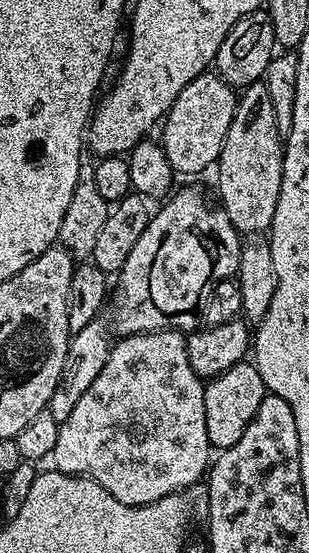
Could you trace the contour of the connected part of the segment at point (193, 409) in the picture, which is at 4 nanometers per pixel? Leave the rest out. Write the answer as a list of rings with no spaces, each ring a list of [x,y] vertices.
[[[147,331],[144,335],[118,338],[110,346],[99,377],[95,377],[87,393],[79,397],[75,409],[71,409],[71,417],[60,423],[59,441],[55,441],[51,456],[52,466],[68,475],[84,475],[95,480],[115,501],[132,507],[142,507],[192,488],[192,483],[206,478],[211,466],[204,396],[205,383],[197,378],[195,369],[191,369],[182,332]]]

